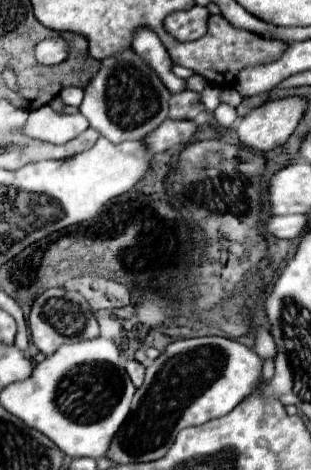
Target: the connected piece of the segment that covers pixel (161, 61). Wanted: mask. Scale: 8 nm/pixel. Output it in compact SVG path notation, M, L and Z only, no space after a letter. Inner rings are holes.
M140 29L136 33L132 49L162 79L166 89L170 89L172 93L184 91L184 79L180 79L172 73L172 59L170 59L170 55L166 55L166 49L162 47L160 39L150 29Z

